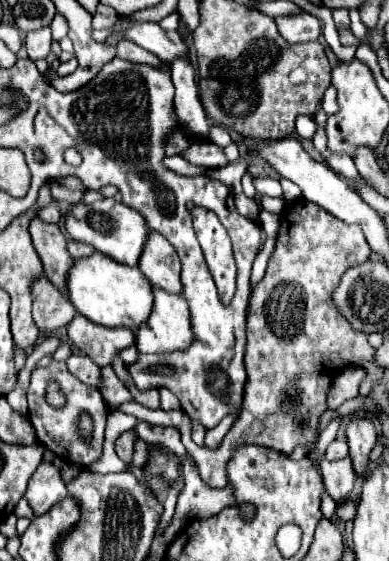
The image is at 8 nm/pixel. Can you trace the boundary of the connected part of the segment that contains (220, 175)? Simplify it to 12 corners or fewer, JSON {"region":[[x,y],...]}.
{"region":[[253,156],[239,158],[223,168],[207,170],[205,176],[241,192],[247,162]]}

